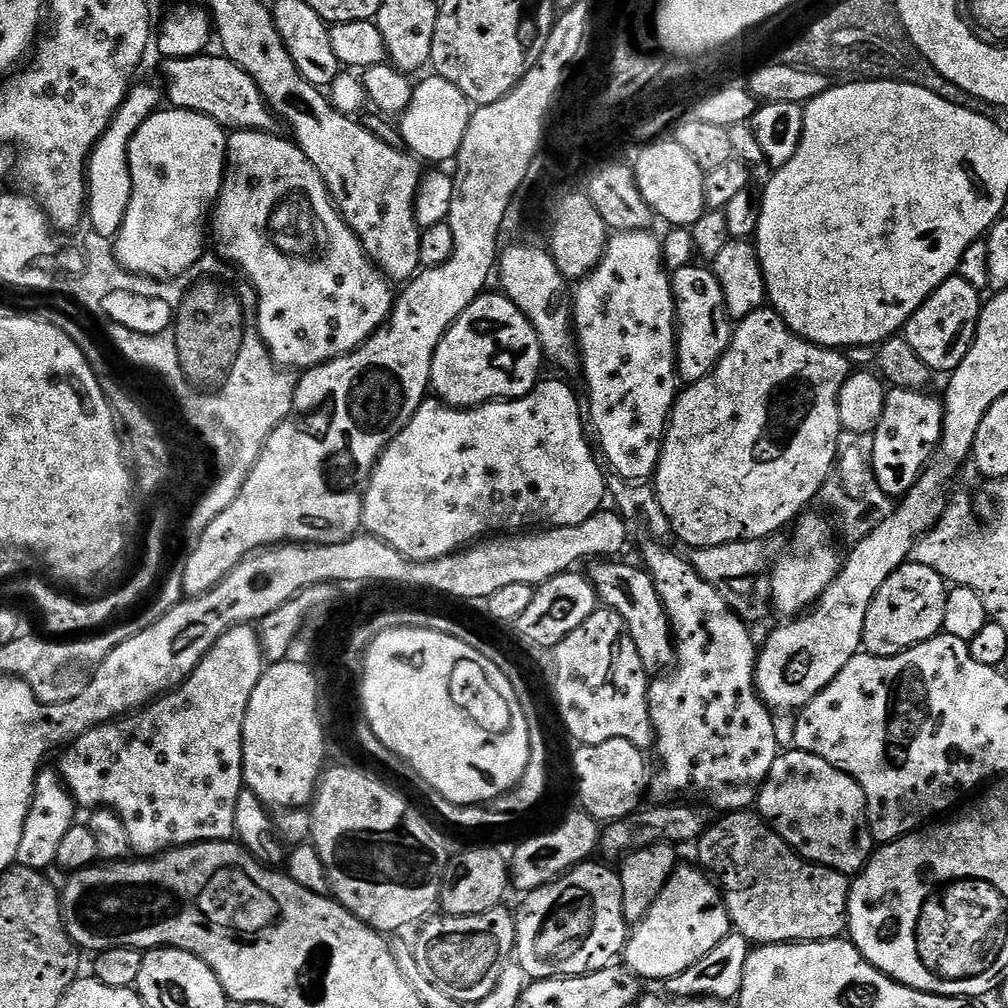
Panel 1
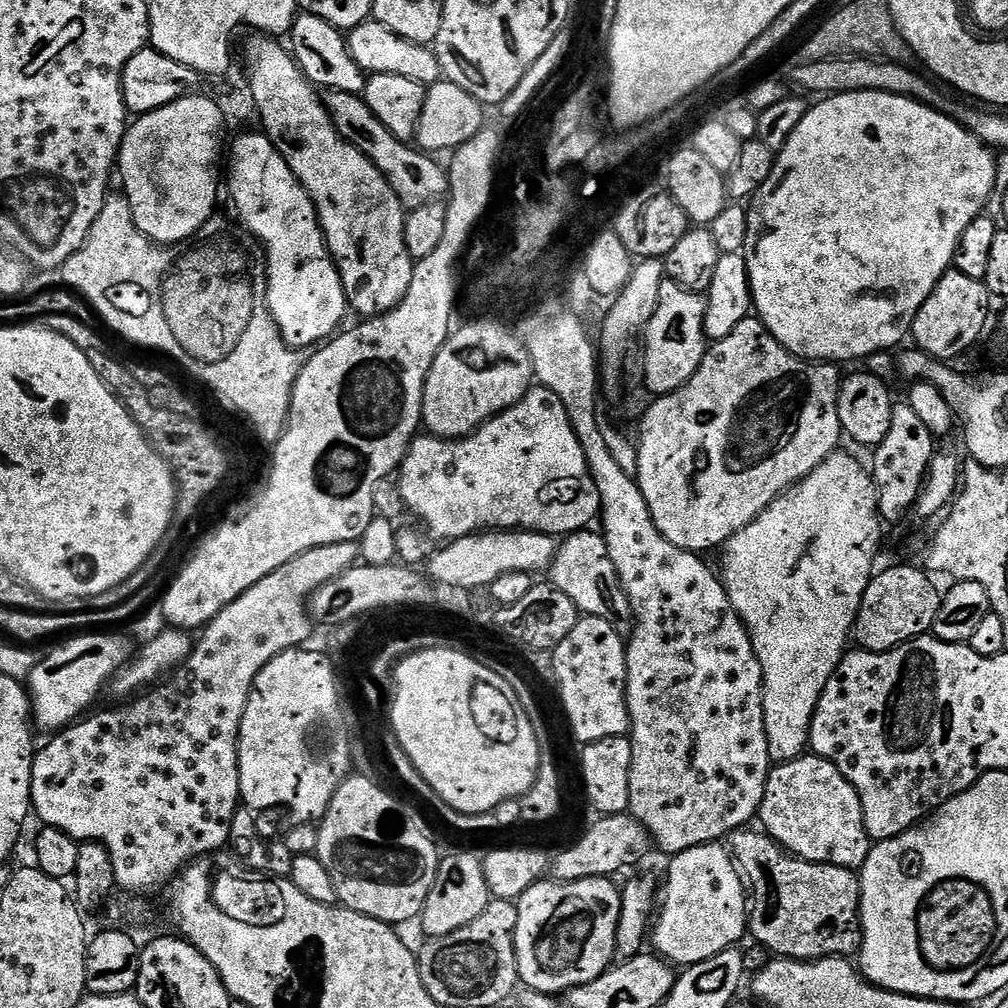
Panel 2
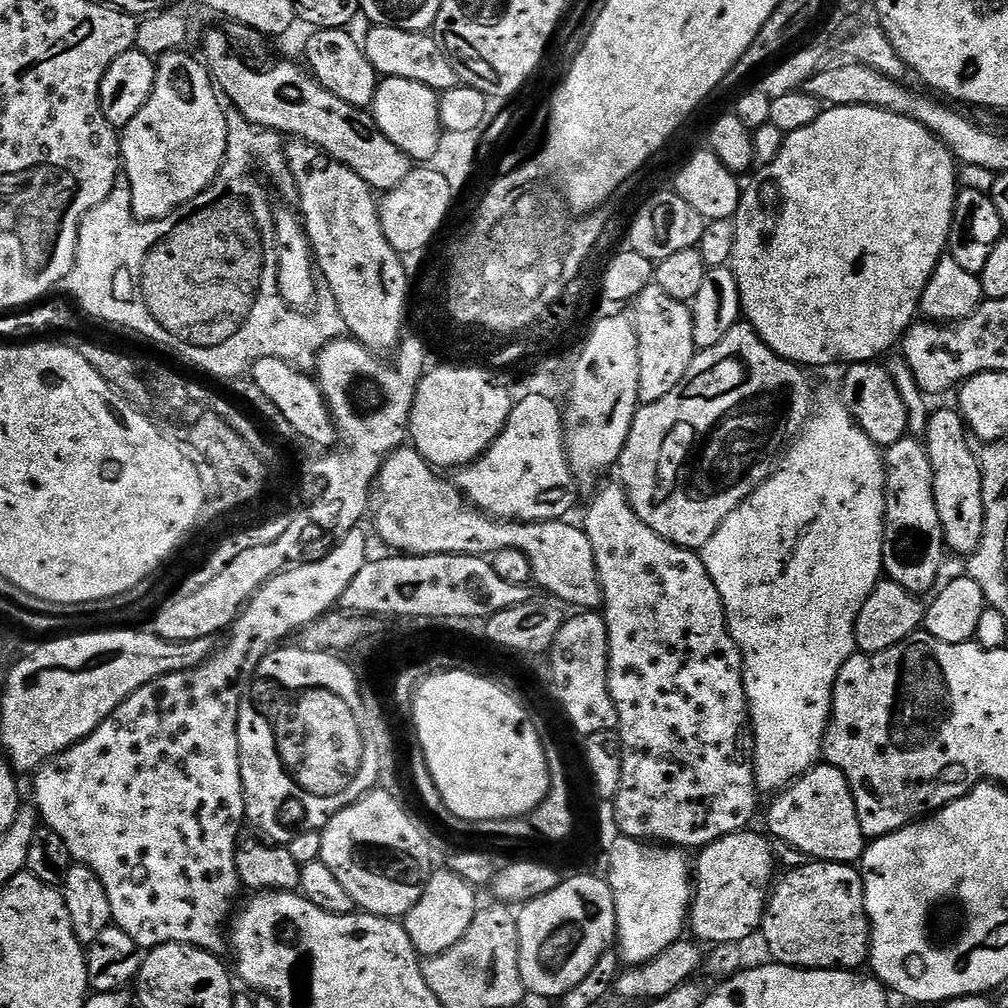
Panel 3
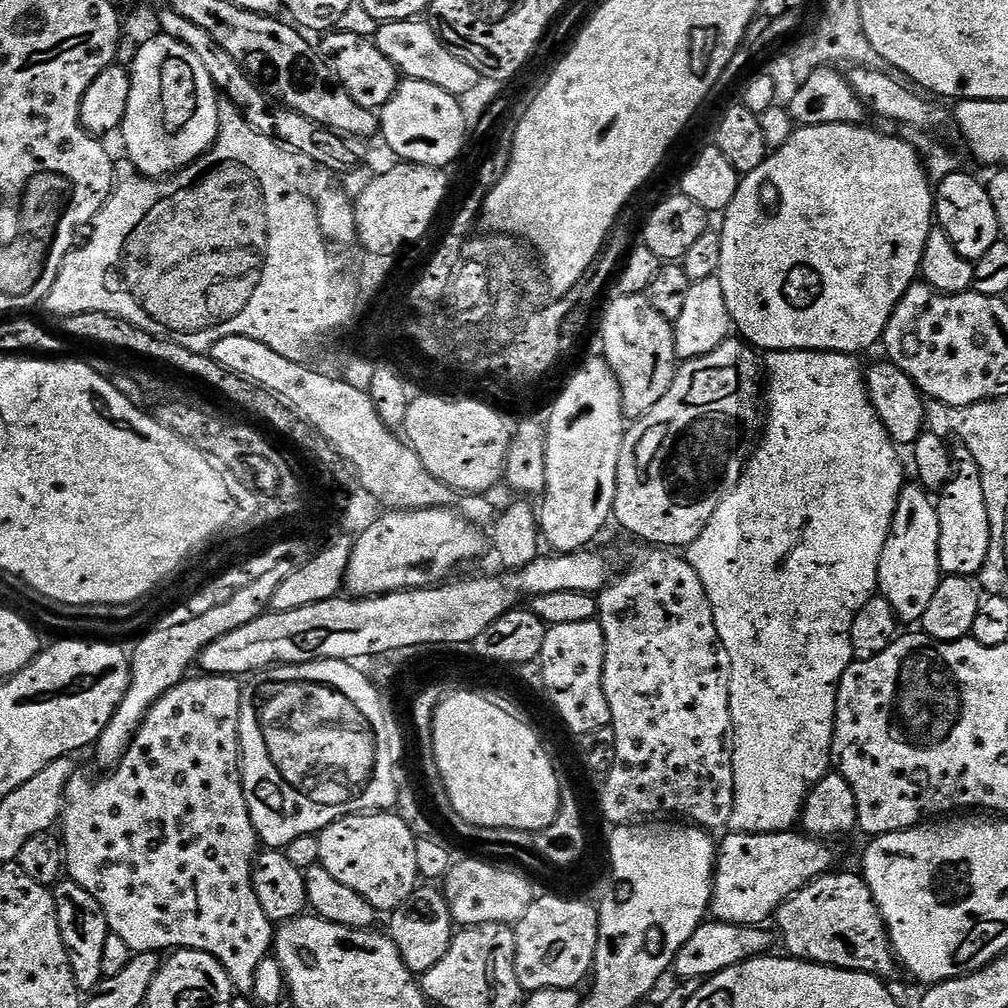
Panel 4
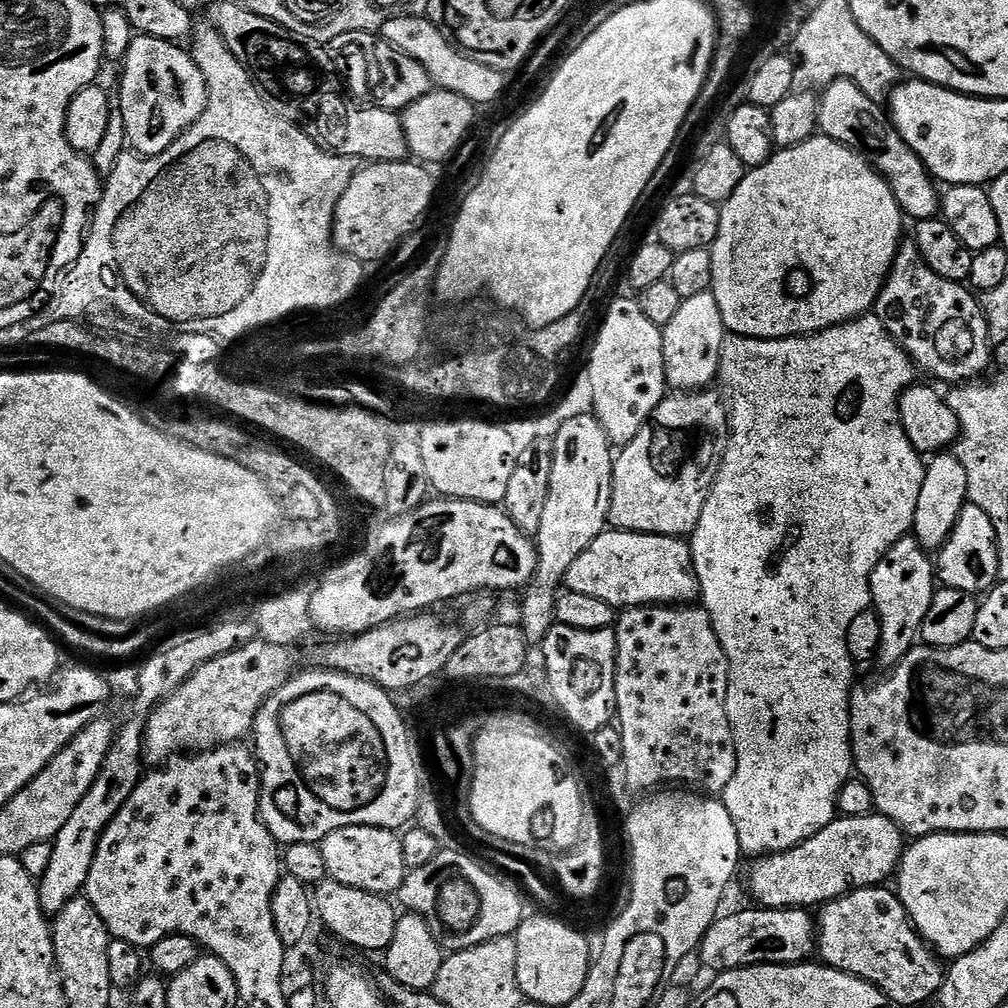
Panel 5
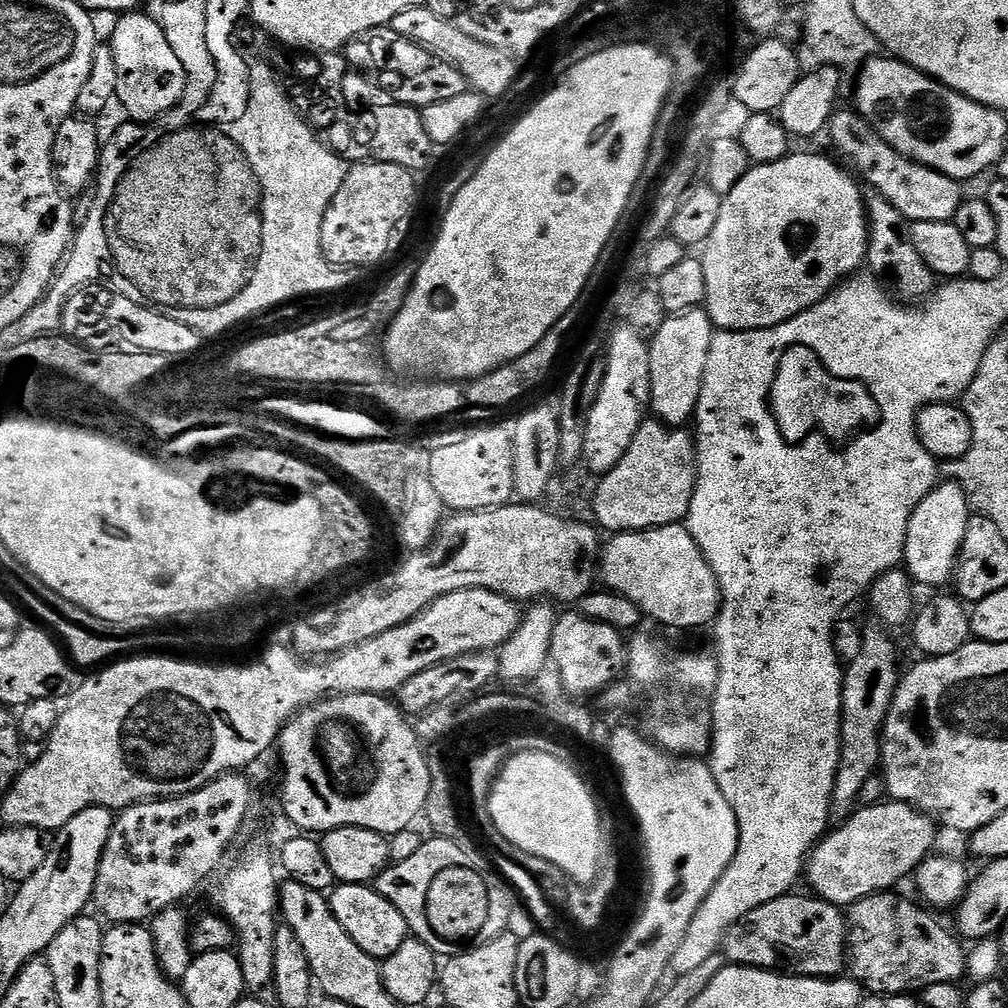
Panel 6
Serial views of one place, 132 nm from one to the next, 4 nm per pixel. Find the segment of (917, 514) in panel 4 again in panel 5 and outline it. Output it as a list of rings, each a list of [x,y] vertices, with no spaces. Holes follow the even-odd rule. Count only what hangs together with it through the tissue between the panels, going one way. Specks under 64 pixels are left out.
[[[915,535],[903,536],[894,542],[894,546],[890,546],[890,550],[886,550],[878,566],[874,566],[870,586],[872,608],[881,626],[878,660],[885,664],[885,669],[891,670],[907,652],[917,647],[920,640],[920,627],[926,618],[926,610],[930,610],[930,602],[938,591],[933,557],[920,545]]]

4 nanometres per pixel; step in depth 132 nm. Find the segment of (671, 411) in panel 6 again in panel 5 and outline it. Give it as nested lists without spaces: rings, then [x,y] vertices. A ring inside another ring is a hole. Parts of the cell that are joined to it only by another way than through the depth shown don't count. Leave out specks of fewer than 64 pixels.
[[[709,290],[703,292],[702,294],[694,294],[694,298],[686,298],[681,300],[678,306],[678,314],[674,314],[674,318],[670,318],[668,324],[663,325],[662,328],[662,358],[664,359],[664,378],[667,387],[672,390],[702,390],[705,389],[708,384],[717,379],[720,370],[720,355],[722,354],[722,346],[724,345],[726,339],[726,329],[724,323],[722,322],[722,310],[718,310],[718,302],[714,298],[714,294]]]

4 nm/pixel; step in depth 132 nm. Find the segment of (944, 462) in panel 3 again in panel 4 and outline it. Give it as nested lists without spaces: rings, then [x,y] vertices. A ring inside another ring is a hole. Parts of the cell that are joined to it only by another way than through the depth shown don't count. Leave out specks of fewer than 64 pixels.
[[[960,446],[955,449],[955,459],[959,461],[955,465],[952,477],[948,479],[938,499],[935,501],[936,513],[938,514],[938,558],[940,570],[944,576],[963,576],[965,578],[979,577],[982,566],[986,562],[986,554],[990,550],[990,514],[986,506],[986,494],[982,490],[982,473],[979,466],[972,460],[970,450]]]

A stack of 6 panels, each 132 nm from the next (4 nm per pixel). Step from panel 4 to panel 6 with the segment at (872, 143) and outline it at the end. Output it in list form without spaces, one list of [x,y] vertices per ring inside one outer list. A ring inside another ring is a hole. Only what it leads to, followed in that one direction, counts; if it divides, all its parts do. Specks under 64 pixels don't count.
[[[800,152],[797,156],[789,154],[778,162],[749,167],[742,182],[738,182],[738,186],[734,186],[734,190],[730,190],[730,194],[723,197],[722,210],[718,214],[718,222],[714,225],[714,234],[710,234],[708,241],[702,245],[702,252],[704,252],[702,259],[706,270],[704,304],[708,316],[717,329],[725,332],[749,332],[778,326],[810,310],[810,306],[814,306],[820,300],[825,300],[833,288],[857,275],[865,267],[868,259],[868,213],[864,210],[864,192],[861,185],[847,171],[845,172],[834,161],[827,160],[824,156],[811,156],[808,152]]]

